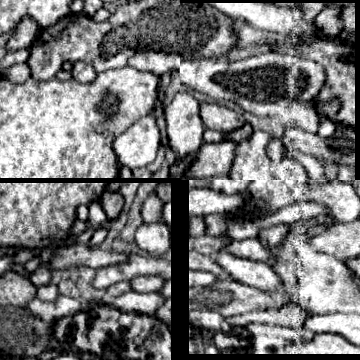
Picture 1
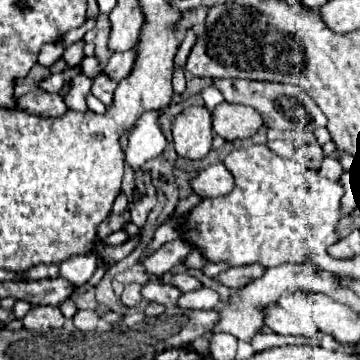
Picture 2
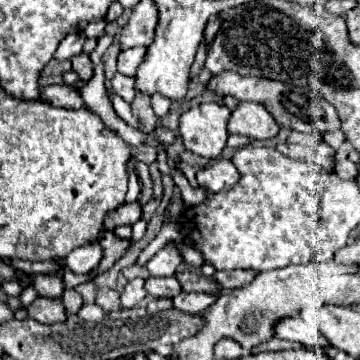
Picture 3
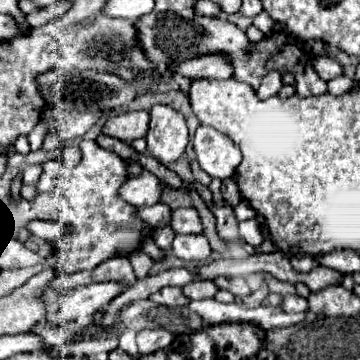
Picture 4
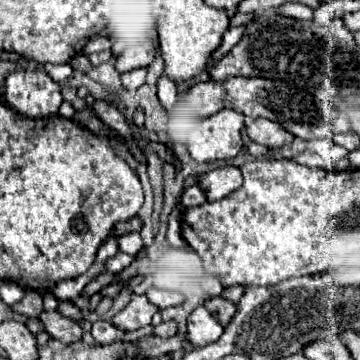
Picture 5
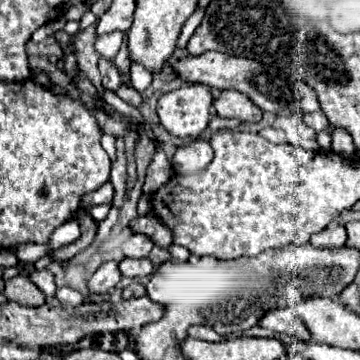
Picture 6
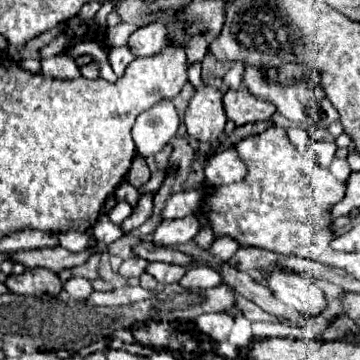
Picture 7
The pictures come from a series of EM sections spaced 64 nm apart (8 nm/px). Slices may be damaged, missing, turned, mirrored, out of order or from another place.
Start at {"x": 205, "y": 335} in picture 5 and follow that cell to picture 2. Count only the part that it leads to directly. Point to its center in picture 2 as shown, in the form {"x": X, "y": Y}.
{"x": 199, "y": 300}

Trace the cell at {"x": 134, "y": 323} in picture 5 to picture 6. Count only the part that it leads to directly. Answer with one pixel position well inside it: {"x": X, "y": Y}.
{"x": 104, "y": 280}

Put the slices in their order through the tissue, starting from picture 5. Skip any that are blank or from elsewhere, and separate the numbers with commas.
5, 6, 3, 2, 7, 4, 1

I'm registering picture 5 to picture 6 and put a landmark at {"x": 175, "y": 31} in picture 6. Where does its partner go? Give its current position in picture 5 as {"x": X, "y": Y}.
{"x": 204, "y": 60}

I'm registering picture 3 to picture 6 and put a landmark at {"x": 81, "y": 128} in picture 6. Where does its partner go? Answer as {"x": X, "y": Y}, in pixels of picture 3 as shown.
{"x": 100, "y": 148}

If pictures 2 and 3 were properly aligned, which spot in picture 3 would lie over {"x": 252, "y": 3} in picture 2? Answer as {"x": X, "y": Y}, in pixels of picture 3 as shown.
{"x": 274, "y": 4}

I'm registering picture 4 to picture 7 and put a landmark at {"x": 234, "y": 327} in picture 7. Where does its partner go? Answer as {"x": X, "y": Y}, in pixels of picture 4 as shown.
{"x": 134, "y": 344}

